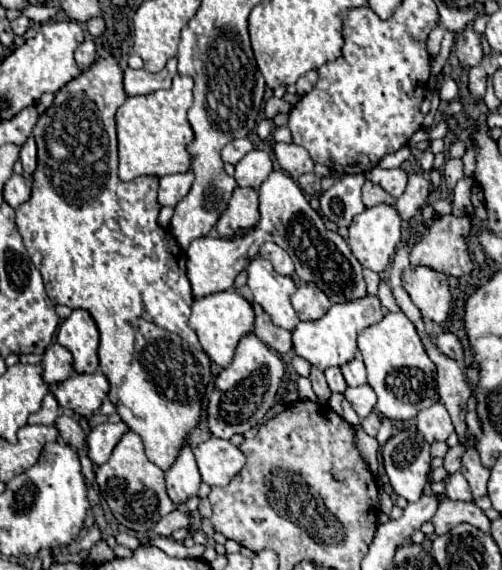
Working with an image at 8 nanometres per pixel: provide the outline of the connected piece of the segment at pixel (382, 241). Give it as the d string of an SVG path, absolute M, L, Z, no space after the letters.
M376 205L370 209L364 209L360 215L354 217L354 221L350 223L350 237L348 237L348 245L354 253L354 257L362 263L362 267L372 269L376 273L386 271L390 257L396 251L396 245L400 243L402 237L402 219L398 215L398 211L392 205Z

